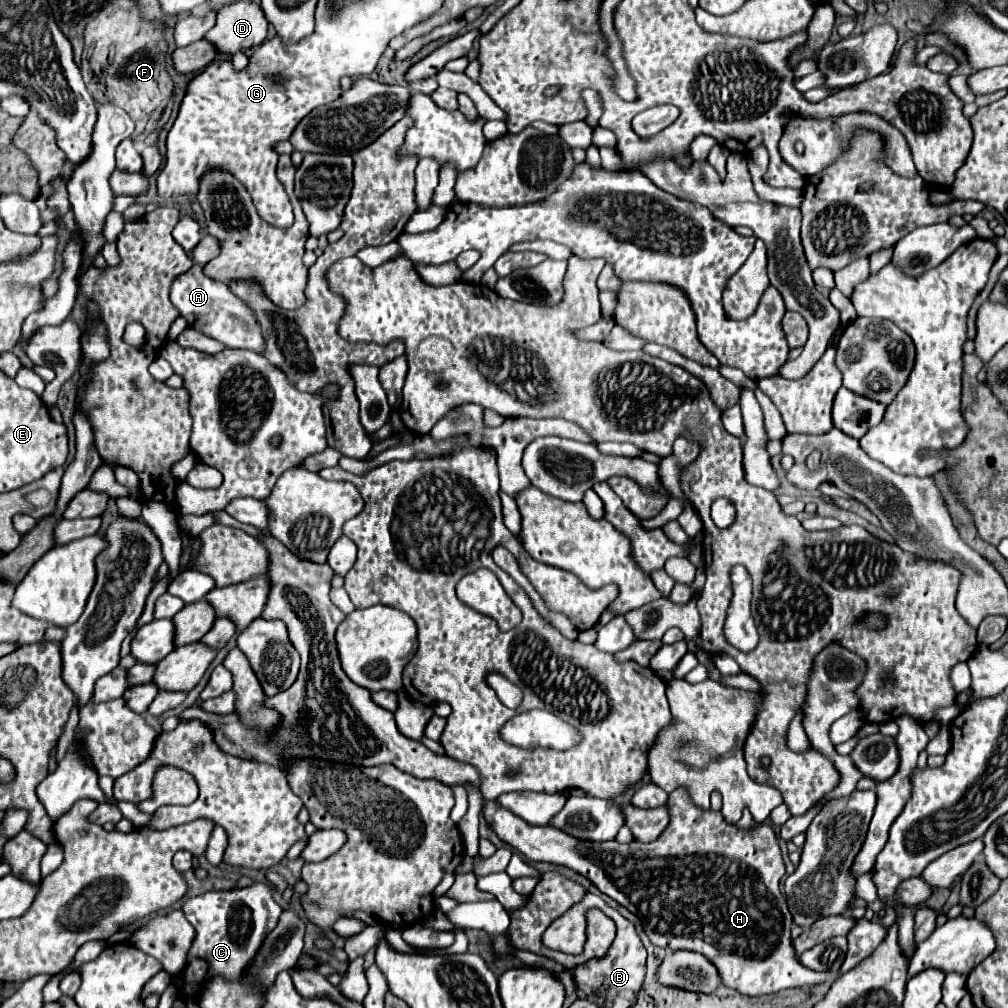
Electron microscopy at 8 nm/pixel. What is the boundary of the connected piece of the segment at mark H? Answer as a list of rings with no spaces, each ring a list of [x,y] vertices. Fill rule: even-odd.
[[[677,789],[669,795],[667,799],[667,811],[669,811],[669,825],[667,829],[653,841],[653,843],[639,843],[639,841],[631,841],[627,845],[621,845],[617,841],[605,841],[605,843],[593,843],[593,841],[579,841],[555,827],[539,827],[539,825],[531,825],[527,821],[523,821],[521,817],[513,815],[511,811],[503,809],[497,805],[497,801],[485,801],[485,807],[483,807],[483,813],[485,813],[485,819],[489,821],[489,825],[495,829],[495,833],[499,835],[499,839],[503,839],[505,843],[509,843],[511,847],[519,849],[529,861],[545,861],[545,863],[553,863],[553,865],[563,865],[563,867],[569,867],[573,869],[575,873],[587,877],[601,893],[609,895],[611,899],[615,899],[619,905],[627,907],[633,915],[637,915],[643,923],[643,931],[647,933],[647,937],[651,939],[651,943],[663,947],[663,949],[671,949],[671,951],[679,951],[679,949],[687,949],[687,951],[695,951],[695,953],[703,953],[717,969],[719,969],[719,977],[721,977],[721,983],[731,987],[731,989],[737,989],[739,993],[743,995],[769,995],[769,993],[775,993],[779,989],[787,989],[787,987],[801,987],[801,985],[817,985],[825,979],[825,973],[817,973],[817,971],[809,971],[805,969],[797,957],[795,957],[795,951],[793,951],[793,945],[791,945],[791,935],[789,935],[789,929],[793,925],[793,919],[791,919],[791,913],[787,909],[787,903],[785,903],[785,897],[781,895],[779,891],[779,881],[785,873],[785,865],[783,865],[783,857],[781,857],[781,849],[779,849],[779,841],[771,829],[771,825],[767,823],[761,823],[761,825],[755,825],[755,829],[751,831],[739,831],[735,825],[727,823],[723,819],[721,813],[713,813],[713,811],[701,811],[697,809],[687,791],[685,789]]]

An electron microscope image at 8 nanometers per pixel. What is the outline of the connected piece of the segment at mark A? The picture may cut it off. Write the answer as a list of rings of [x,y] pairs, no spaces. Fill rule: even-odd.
[[[195,263],[187,273],[181,273],[171,283],[171,303],[179,309],[179,315],[189,323],[189,327],[221,341],[231,349],[251,349],[263,353],[263,337],[261,329],[251,313],[251,309],[235,297],[225,283],[215,281],[203,273],[203,265]]]

